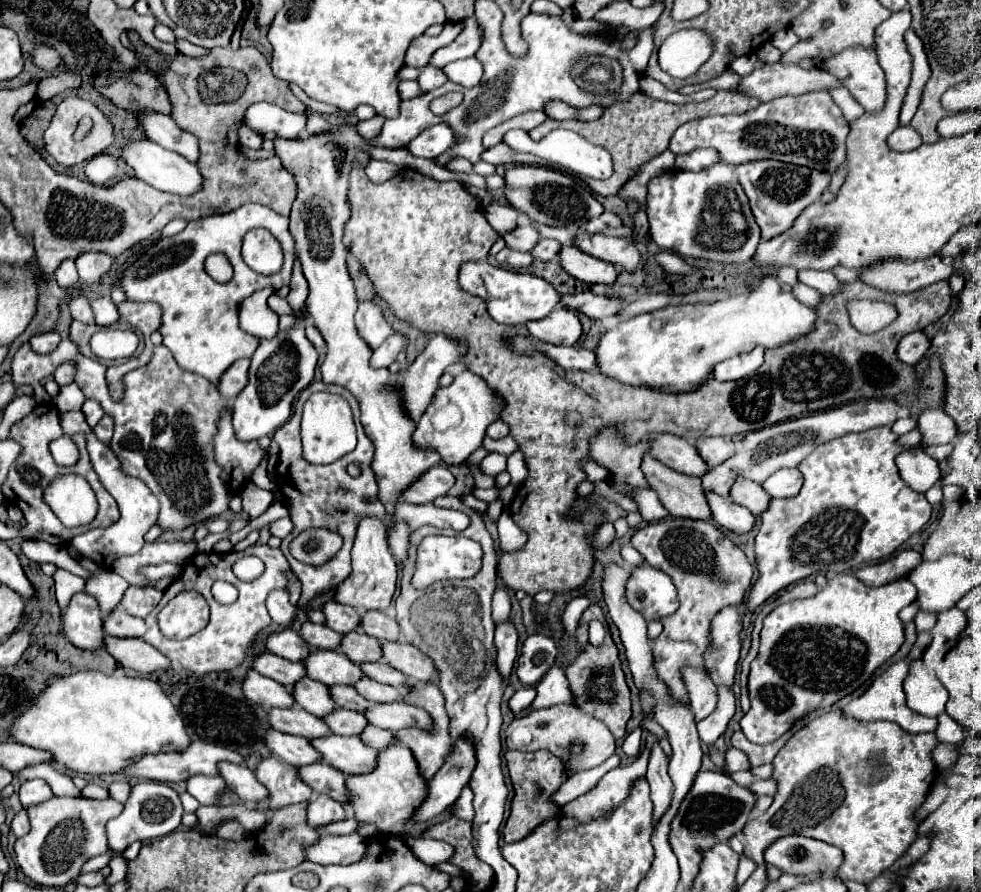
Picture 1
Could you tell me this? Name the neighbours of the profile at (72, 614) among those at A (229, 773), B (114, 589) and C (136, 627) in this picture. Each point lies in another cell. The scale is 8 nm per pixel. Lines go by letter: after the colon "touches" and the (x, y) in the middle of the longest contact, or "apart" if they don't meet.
A: apart
B: touches (95, 600)
C: touches (102, 625)

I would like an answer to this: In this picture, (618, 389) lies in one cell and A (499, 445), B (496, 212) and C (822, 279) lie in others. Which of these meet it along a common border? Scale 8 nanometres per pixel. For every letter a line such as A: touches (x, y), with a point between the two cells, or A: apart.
A: touches (514, 441)
B: touches (491, 224)
C: touches (832, 292)

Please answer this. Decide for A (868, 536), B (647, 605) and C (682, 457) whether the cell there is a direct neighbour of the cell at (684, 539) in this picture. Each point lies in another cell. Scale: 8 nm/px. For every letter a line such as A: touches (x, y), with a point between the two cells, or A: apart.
A: touches (710, 628)
B: touches (673, 584)
C: apart

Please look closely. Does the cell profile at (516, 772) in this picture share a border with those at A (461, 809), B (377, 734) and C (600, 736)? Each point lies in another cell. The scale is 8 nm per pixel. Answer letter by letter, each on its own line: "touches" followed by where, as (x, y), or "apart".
A: apart
B: apart
C: touches (549, 752)

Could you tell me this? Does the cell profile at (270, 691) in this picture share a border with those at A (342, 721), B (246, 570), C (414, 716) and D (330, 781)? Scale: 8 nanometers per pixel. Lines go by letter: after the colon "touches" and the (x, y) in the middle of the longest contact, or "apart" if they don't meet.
A: apart
B: apart
C: apart
D: apart

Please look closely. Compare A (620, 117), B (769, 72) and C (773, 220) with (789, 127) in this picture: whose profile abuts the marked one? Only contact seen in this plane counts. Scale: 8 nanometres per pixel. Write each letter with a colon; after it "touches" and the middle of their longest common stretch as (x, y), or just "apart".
A: touches (710, 115)
B: touches (794, 94)
C: touches (786, 162)

